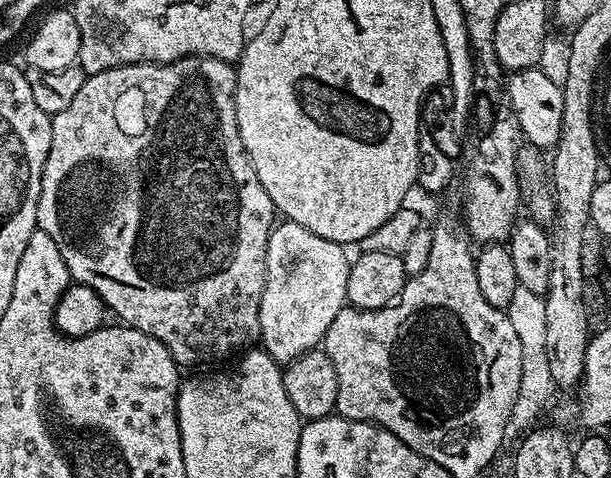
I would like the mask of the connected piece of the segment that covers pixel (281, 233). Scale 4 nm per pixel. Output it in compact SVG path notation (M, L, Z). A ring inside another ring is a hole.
M280 221L273 226L270 233L270 241L266 249L266 285L262 293L262 305L260 306L260 343L262 344L263 354L270 356L273 363L287 365L293 363L298 357L302 357L308 351L315 351L321 346L326 337L326 333L330 329L334 317L338 317L338 313L348 303L346 297L346 277L348 276L348 268L350 266L350 255L347 255L345 248L334 241L326 241L326 237L318 237L318 233L310 233L310 229L302 229L302 225Z

